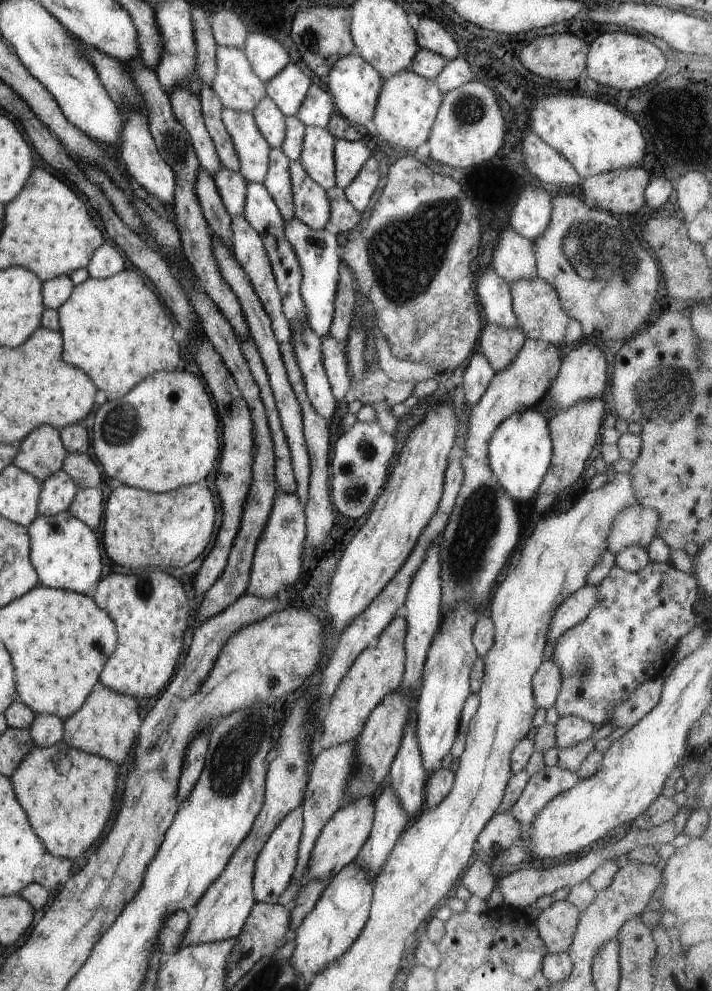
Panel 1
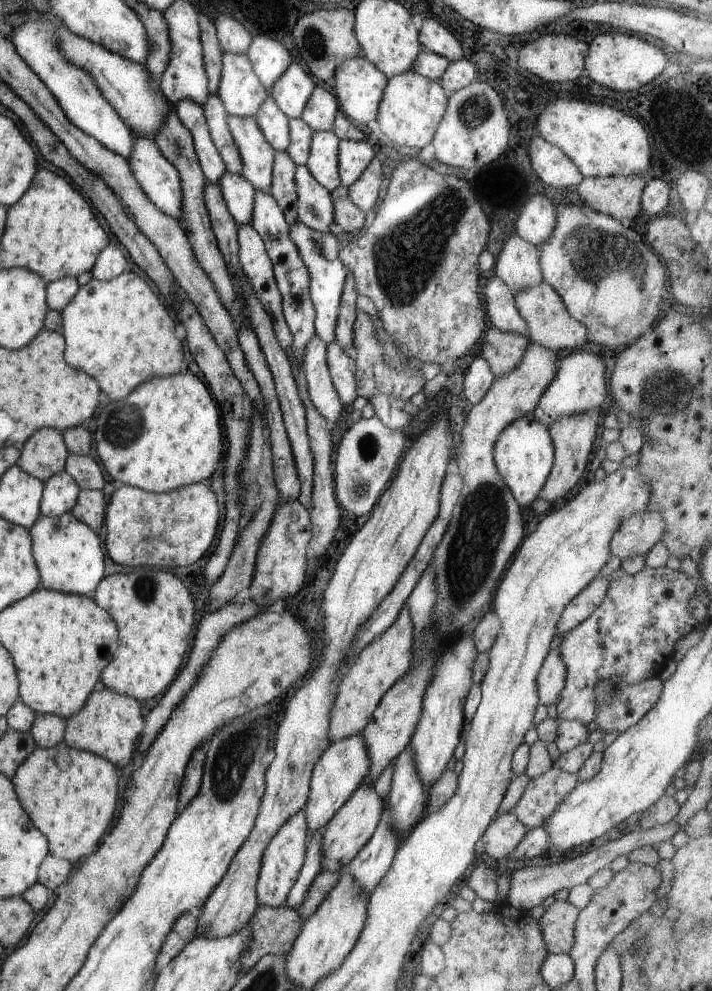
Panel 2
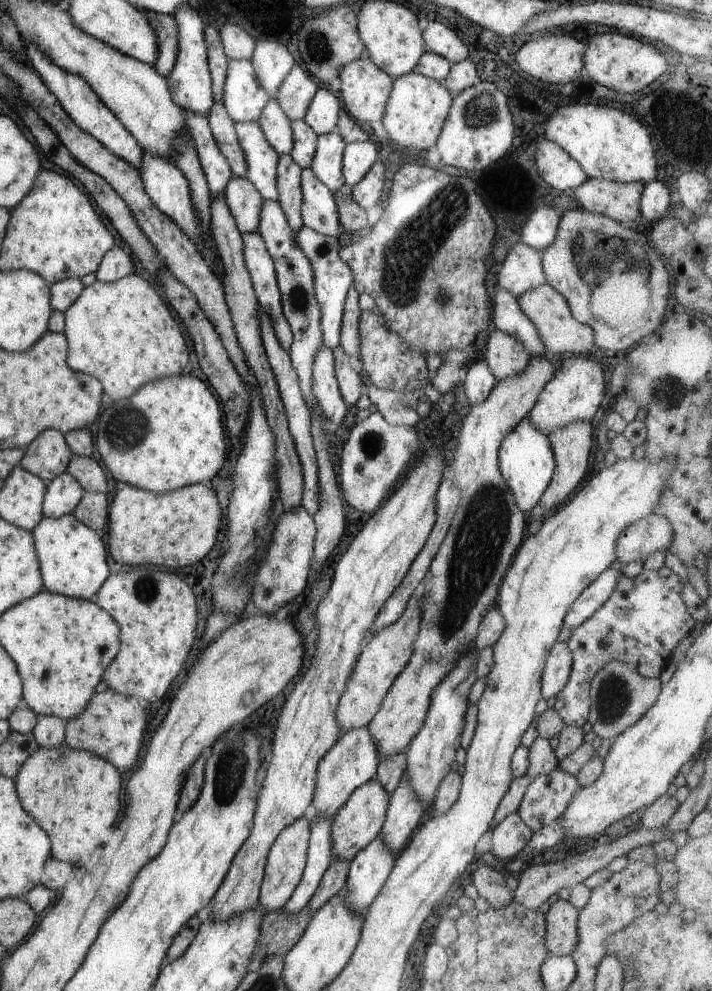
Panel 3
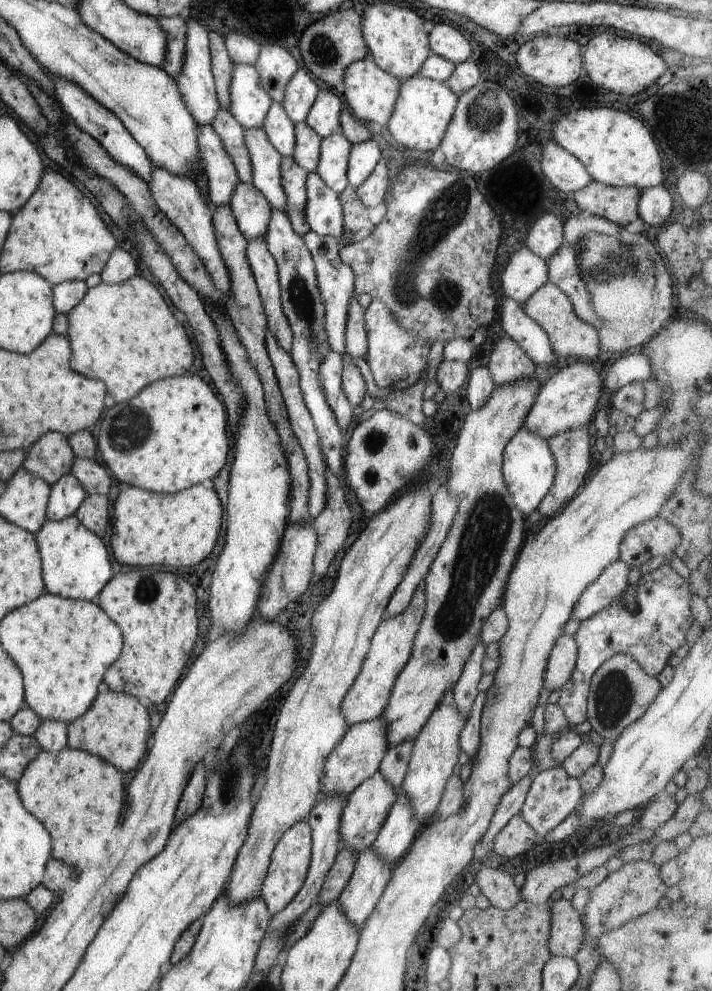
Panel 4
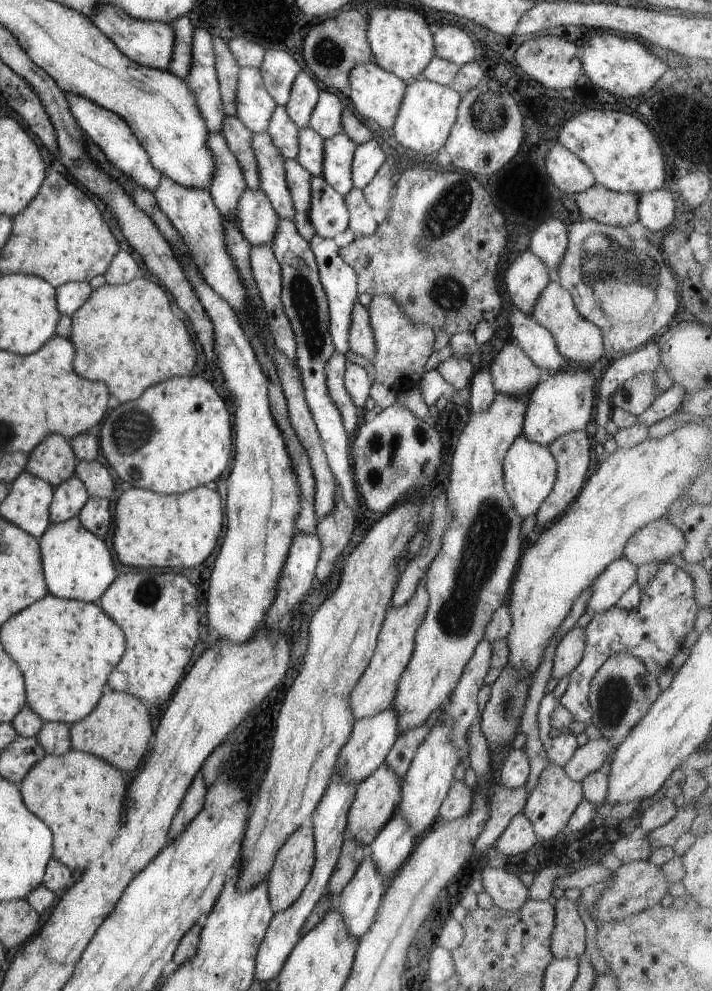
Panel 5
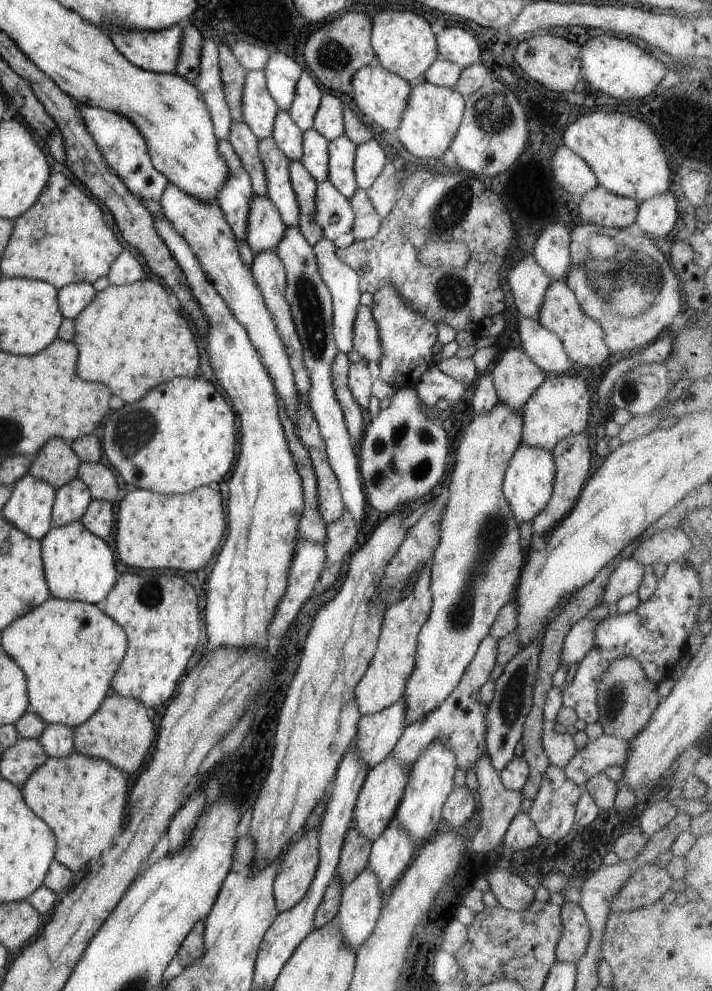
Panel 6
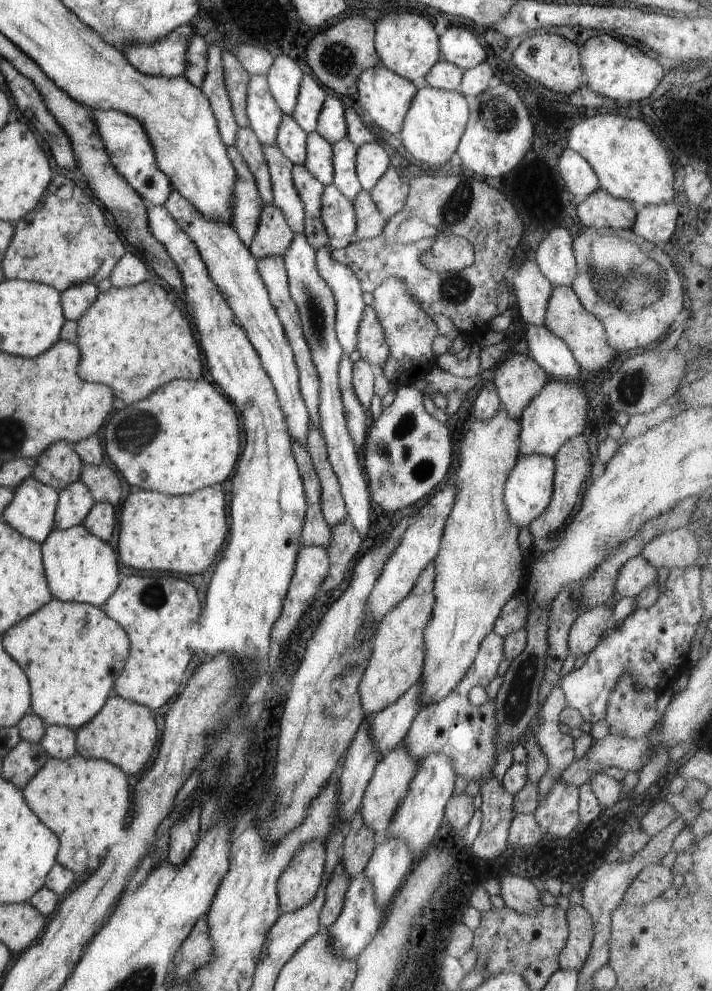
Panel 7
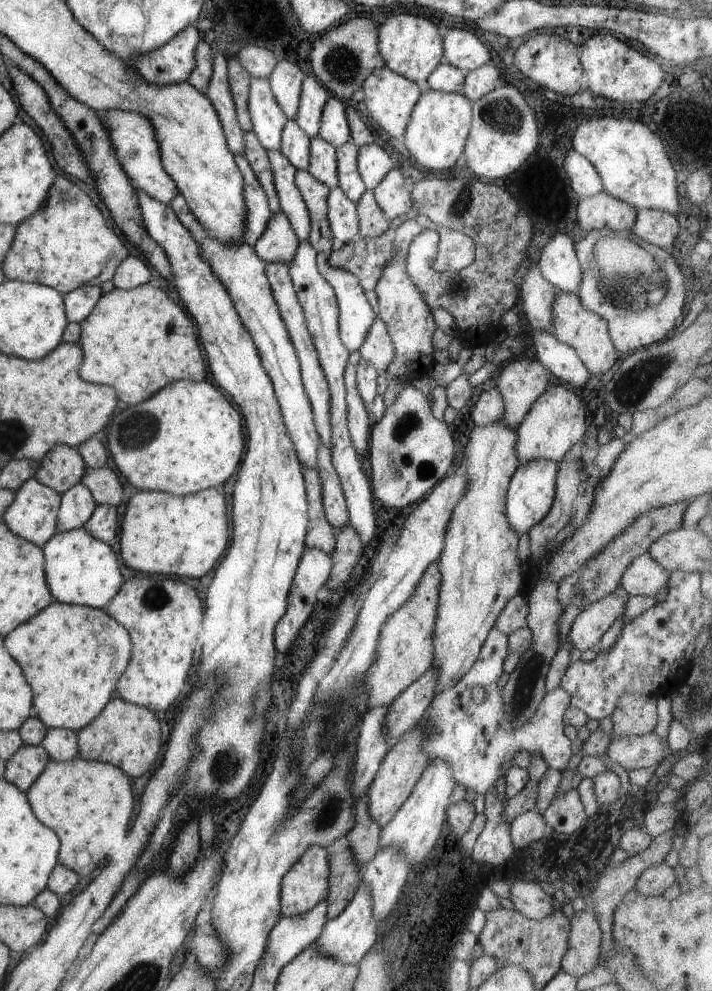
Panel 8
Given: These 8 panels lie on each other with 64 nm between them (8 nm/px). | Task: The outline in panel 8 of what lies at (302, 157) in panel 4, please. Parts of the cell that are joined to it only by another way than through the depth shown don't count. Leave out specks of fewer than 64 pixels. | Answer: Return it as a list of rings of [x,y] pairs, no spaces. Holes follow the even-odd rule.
[[[312,138],[310,142],[310,172],[318,182],[328,186],[329,190],[338,187],[338,164],[336,150],[326,140]]]

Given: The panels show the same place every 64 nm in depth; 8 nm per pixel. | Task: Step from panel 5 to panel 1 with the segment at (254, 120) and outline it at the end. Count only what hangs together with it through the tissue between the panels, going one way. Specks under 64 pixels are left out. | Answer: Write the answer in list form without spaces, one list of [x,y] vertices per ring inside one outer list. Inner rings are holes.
[[[218,45],[215,52],[217,71],[211,87],[224,107],[253,111],[265,94],[265,82],[254,74],[245,52],[236,47]]]

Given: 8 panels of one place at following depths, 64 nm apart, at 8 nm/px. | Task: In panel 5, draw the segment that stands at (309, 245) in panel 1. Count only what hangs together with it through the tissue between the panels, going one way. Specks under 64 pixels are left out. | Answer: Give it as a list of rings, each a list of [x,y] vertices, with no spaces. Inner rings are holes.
[[[314,235],[309,238],[308,242],[314,253],[319,270],[319,279],[328,301],[331,341],[333,342],[335,352],[346,354],[349,350],[351,312],[360,295],[357,289],[358,279],[356,271],[349,264],[346,264],[345,260],[342,260],[339,247],[333,238],[329,239],[328,237]]]

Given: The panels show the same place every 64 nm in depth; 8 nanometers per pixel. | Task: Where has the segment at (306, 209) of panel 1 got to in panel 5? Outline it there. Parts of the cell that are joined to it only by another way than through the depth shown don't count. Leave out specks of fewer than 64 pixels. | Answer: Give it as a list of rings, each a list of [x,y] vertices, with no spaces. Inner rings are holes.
[[[322,175],[312,177],[309,219],[316,235],[332,239],[348,228],[349,212],[344,197]]]

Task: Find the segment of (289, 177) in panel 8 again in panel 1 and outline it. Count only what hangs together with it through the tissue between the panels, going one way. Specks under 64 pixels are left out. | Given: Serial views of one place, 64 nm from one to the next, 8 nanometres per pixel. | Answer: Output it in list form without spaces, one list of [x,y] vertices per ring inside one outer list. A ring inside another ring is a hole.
[[[224,107],[221,117],[239,158],[239,173],[248,181],[263,184],[271,146],[258,130],[253,112]]]

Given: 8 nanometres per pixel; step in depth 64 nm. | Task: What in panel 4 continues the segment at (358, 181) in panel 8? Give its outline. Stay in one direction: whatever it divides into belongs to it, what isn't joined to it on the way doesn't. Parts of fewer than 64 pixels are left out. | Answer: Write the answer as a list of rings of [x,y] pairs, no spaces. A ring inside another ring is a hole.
[[[334,133],[322,139],[315,172],[324,184],[340,194],[349,184],[347,162],[352,143],[341,133]]]

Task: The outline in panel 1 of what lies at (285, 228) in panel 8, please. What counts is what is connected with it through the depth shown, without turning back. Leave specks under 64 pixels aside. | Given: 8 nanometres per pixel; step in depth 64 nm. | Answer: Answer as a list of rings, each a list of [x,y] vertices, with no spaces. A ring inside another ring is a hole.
[[[222,165],[212,176],[218,194],[231,216],[243,216],[246,200],[246,180],[239,171],[231,171]]]

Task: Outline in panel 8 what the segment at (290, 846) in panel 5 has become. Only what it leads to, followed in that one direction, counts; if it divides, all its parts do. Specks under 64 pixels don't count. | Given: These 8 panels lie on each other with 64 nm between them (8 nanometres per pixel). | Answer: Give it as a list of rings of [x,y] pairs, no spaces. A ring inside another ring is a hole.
[[[310,846],[282,878],[281,916],[302,916],[326,900],[330,886],[328,878],[330,866],[327,848]]]

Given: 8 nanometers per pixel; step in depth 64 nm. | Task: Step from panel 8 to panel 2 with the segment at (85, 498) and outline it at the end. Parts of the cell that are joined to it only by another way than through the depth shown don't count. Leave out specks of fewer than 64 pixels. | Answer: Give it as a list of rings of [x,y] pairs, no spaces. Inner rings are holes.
[[[65,470],[43,483],[39,506],[42,517],[62,516],[74,508],[81,488]]]

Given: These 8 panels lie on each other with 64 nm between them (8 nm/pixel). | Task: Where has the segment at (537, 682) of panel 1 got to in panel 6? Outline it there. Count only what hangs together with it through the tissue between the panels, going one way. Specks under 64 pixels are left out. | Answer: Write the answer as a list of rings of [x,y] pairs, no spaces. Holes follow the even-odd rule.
[[[580,618],[578,622],[570,628],[570,632],[564,640],[564,650],[560,656],[561,666],[574,666],[580,663],[584,656],[590,652],[596,636],[596,626],[600,621],[594,619]]]

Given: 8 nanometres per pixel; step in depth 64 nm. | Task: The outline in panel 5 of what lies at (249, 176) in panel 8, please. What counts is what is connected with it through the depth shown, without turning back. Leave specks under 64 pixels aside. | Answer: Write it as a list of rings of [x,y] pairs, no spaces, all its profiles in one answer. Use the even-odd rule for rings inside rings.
[[[209,132],[206,146],[214,157],[214,165],[217,165],[217,172],[214,172],[207,189],[221,215],[235,222],[238,200],[247,189],[242,169],[222,133]]]

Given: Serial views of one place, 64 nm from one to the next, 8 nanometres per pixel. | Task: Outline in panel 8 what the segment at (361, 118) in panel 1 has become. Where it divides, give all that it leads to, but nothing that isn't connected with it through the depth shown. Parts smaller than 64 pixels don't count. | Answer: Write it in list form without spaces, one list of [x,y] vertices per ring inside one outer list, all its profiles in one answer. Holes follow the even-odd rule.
[[[384,67],[372,72],[366,78],[366,82],[362,86],[362,92],[366,94],[364,104],[366,104],[372,120],[380,125],[384,132],[400,141],[406,134],[406,128],[408,128],[412,118],[412,112],[414,112],[414,108],[416,108],[416,104],[418,104],[418,100],[422,96],[418,84]]]

